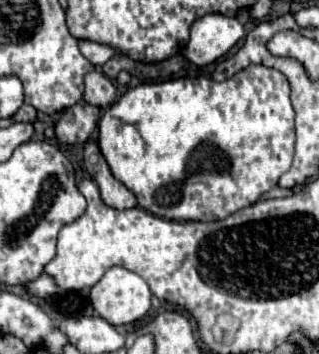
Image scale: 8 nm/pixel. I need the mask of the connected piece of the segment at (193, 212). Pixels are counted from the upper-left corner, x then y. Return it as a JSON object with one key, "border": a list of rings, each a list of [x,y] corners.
{"border":[[[249,65],[221,83],[209,77],[183,77],[129,89],[103,113],[97,143],[111,173],[135,193],[143,209],[173,221],[207,223],[249,207],[289,171],[295,151],[293,117],[287,77],[263,65]]]}

